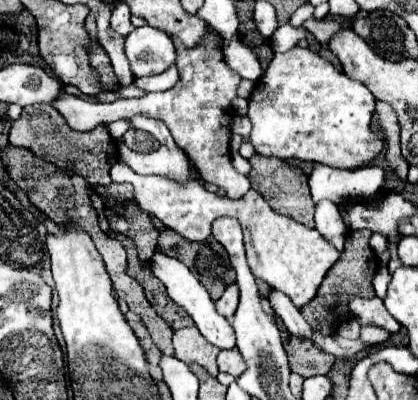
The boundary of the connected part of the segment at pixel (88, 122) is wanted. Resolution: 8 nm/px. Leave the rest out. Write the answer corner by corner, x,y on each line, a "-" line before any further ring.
206,29
206,37
196,47
184,47
178,39
176,45
176,67
180,71
180,81
162,93
148,93
140,99
118,99
114,103
98,103
86,101
76,95
60,93
52,107
60,111
60,115
68,121
74,131
92,131
98,125
108,121
126,119
134,115
144,115
152,119
160,119
170,129
176,145
188,155
198,175
206,183
214,183
228,191
230,199
240,199
248,189
250,181
246,175
238,173
230,161
230,121
232,121
232,99
236,97
238,85
242,77
238,77
222,57
224,39
212,29

